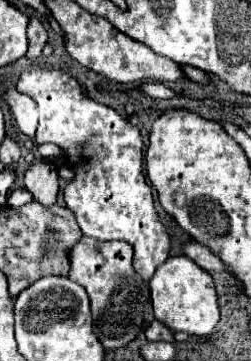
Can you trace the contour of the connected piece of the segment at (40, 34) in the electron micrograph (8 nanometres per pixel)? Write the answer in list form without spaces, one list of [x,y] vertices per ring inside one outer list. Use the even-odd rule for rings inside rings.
[[[31,18],[29,20],[29,28],[27,28],[27,36],[29,36],[29,52],[27,52],[27,58],[29,60],[35,60],[41,56],[41,50],[47,42],[47,32],[43,28],[43,24],[39,22],[39,18]]]

